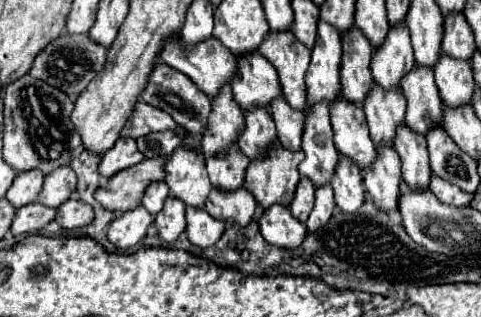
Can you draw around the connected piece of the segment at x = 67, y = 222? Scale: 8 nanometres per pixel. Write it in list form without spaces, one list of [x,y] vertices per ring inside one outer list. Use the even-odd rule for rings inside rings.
[[[68,200],[62,204],[62,208],[58,208],[56,222],[64,230],[80,230],[94,222],[94,210],[82,200]]]

